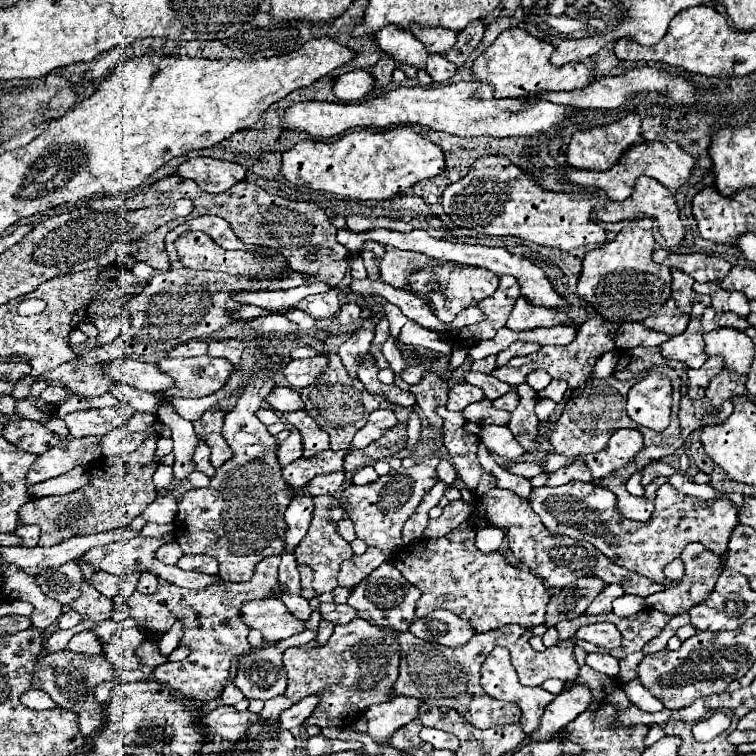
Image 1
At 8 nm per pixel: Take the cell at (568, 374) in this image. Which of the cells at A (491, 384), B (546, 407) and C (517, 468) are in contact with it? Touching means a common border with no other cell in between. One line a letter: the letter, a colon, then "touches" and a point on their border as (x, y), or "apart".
A: touches (501, 380)
B: apart
C: apart

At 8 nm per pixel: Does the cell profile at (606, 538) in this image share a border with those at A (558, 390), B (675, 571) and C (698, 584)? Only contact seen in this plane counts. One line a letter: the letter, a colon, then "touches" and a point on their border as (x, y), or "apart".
A: apart
B: touches (665, 567)
C: touches (702, 545)

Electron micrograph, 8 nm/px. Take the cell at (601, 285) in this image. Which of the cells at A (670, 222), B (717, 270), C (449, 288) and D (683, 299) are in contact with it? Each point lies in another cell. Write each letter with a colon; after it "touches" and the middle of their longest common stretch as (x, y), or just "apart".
A: touches (643, 215)
B: touches (657, 261)
C: apart
D: touches (671, 283)

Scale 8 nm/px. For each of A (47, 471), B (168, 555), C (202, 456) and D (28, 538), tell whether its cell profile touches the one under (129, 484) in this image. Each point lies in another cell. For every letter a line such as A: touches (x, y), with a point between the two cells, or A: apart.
A: touches (93, 460)
B: apart
C: apart
D: touches (37, 526)

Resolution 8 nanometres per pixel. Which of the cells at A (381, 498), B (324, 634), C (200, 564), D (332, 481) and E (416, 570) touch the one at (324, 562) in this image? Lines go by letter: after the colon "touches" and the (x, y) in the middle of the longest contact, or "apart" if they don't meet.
A: touches (341, 506)
B: apart
C: apart
D: touches (325, 494)
E: apart

